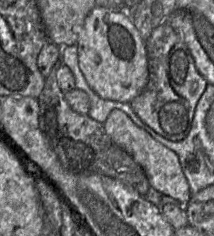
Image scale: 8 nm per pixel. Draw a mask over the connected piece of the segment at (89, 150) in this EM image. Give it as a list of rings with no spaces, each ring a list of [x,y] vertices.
[[[60,53],[58,61],[45,77],[44,88],[38,98],[39,126],[47,143],[67,171],[74,174],[104,175],[130,186],[139,195],[144,196],[150,184],[143,169],[110,139],[102,123],[93,120],[88,114],[76,113],[67,103],[57,80],[57,72],[62,63]]]

